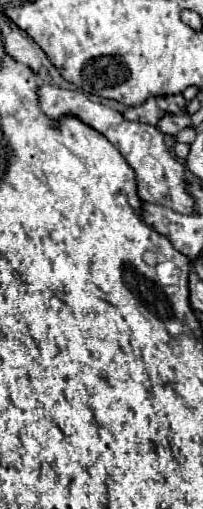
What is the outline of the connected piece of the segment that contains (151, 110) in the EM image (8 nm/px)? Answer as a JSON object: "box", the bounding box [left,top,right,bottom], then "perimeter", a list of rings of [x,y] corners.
{"box":[124,97,160,125],"perimeter":[[[148,97],[142,105],[134,105],[134,107],[128,107],[124,111],[124,119],[128,121],[140,121],[140,123],[150,123],[150,125],[156,125],[160,115],[158,115],[158,107],[156,107],[156,101],[154,97]]]}

